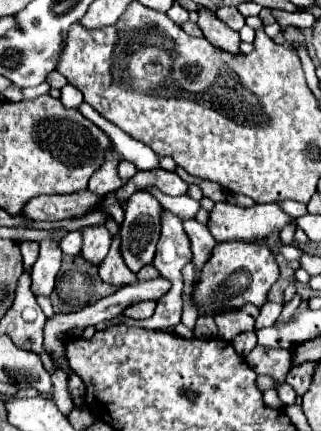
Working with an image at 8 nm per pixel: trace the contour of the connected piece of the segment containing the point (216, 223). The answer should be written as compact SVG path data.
M220 201L210 211L208 229L222 241L254 241L264 239L270 231L280 231L292 217L282 213L276 203L238 207L228 201Z

